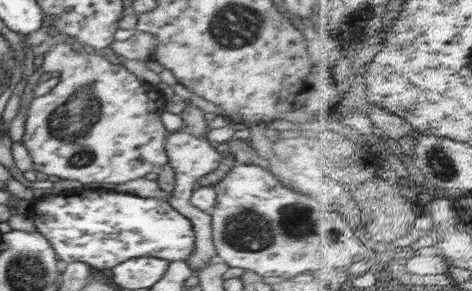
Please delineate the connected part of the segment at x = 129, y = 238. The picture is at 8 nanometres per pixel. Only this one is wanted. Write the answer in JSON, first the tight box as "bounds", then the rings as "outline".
{"bounds":[27,193,195,273],"outline":[[[59,193],[31,202],[27,210],[36,231],[51,242],[58,259],[71,263],[83,261],[92,270],[108,273],[113,267],[134,257],[158,257],[167,261],[187,261],[195,251],[195,232],[191,221],[181,215],[165,199],[137,197],[129,193],[83,193],[67,195]]]}

